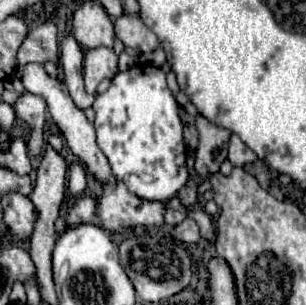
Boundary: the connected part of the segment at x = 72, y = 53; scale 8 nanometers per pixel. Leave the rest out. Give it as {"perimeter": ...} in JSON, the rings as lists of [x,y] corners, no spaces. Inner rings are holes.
{"perimeter":[[[66,34],[60,44],[60,62],[66,78],[66,86],[70,90],[72,100],[78,108],[88,108],[92,104],[92,98],[84,92],[84,78],[82,78],[82,58],[84,52],[74,36]]]}

